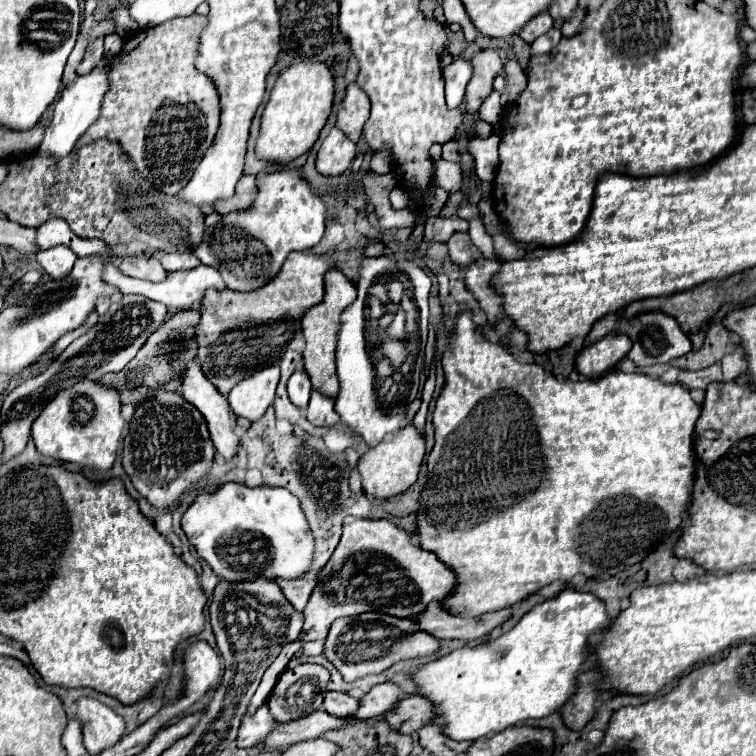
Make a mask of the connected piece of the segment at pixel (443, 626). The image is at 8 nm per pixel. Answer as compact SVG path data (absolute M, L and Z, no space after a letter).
M432 603L428 611L422 611L420 615L414 615L416 623L422 631L428 631L436 639L462 639L472 641L482 635L488 635L494 627L502 625L510 617L510 609L502 609L496 613L488 613L476 619L464 619L450 615L440 607L440 603Z

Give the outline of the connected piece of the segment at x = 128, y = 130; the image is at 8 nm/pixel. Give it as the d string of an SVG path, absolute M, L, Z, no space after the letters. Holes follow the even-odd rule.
M190 15L184 19L172 19L162 23L160 27L150 27L142 33L136 33L132 39L124 41L124 49L112 63L110 69L110 91L104 97L102 115L98 121L78 139L76 145L90 143L96 139L110 139L118 141L128 155L132 155L138 171L150 179L164 195L176 195L180 189L186 187L188 179L192 179L194 167L198 167L200 159L204 157L206 149L212 145L212 139L218 129L216 107L218 105L218 91L214 83L196 71L194 59L198 53L200 31L206 25L206 17ZM160 107L188 107L188 119L164 119L160 123Z

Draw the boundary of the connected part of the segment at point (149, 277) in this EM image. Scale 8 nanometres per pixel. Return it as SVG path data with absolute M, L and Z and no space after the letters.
M148 259L148 261L126 261L122 263L122 271L130 277L138 277L138 279L146 279L146 281L162 281L168 273L164 271L164 267L160 265L158 259Z

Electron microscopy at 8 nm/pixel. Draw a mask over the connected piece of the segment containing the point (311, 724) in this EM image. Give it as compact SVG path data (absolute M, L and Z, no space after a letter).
M320 709L320 711L314 711L312 715L306 715L302 719L278 725L276 731L272 731L272 735L268 735L268 743L264 743L264 747L258 747L258 751L286 749L286 747L290 747L294 743L322 737L322 733L328 731L328 729L354 725L354 723L358 723L358 721L352 719L352 717L338 719L338 717L332 717L332 715L328 715L326 711Z

